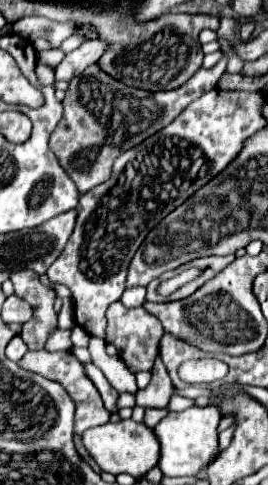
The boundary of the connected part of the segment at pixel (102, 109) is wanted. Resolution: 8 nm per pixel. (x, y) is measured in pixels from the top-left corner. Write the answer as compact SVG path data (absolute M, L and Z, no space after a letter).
M223 53L221 61L215 67L201 67L189 79L189 83L183 83L173 91L151 93L127 87L103 73L97 65L87 67L87 71L69 81L69 89L63 99L63 119L51 135L51 149L61 161L63 169L75 181L77 189L81 193L87 193L89 189L105 183L105 179L111 175L117 155L143 143L149 135L161 131L161 127L167 127L189 103L215 89L219 77L225 73L227 59L229 55Z

